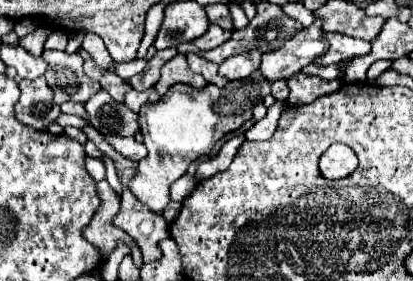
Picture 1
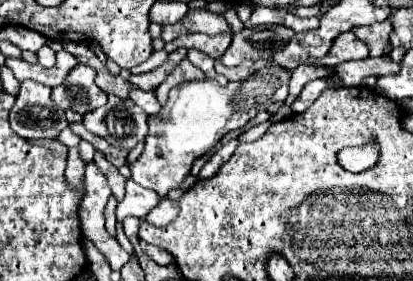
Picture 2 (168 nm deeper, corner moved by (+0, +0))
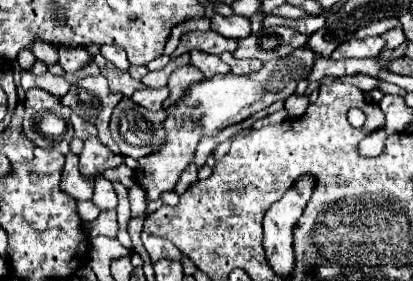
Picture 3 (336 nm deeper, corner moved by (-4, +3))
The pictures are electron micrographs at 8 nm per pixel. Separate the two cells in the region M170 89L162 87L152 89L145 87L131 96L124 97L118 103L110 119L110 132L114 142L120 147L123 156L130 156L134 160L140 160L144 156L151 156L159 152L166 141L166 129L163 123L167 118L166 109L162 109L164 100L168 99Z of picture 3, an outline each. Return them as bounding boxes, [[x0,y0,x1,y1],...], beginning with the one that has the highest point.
[[131,87,170,111],[109,97,166,160]]

